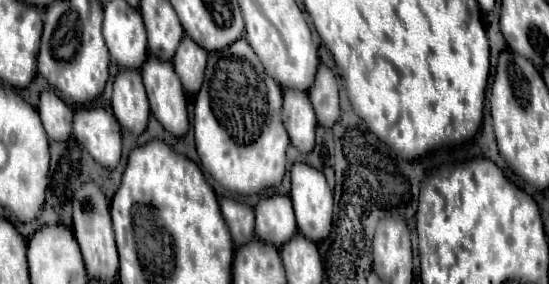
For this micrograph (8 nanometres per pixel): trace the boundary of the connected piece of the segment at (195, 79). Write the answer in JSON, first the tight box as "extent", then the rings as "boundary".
{"extent":[172,36,208,94],"boundary":[[[190,36],[182,38],[182,44],[178,46],[172,62],[174,62],[174,68],[188,94],[196,94],[198,88],[202,86],[206,58],[208,58],[208,54],[202,46],[198,46]]]}

